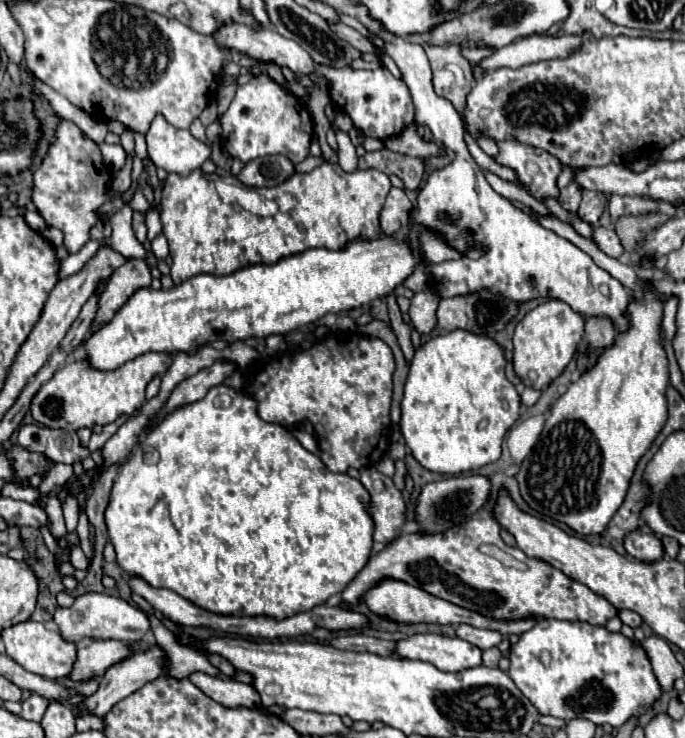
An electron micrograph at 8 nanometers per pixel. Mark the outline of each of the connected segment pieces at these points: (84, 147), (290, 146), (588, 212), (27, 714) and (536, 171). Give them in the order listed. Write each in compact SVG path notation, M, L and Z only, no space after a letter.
M58 119L56 137L40 167L34 171L32 203L48 227L56 227L64 233L64 247L70 255L78 253L88 243L90 229L100 221L98 209L114 199L122 199L122 193L112 189L112 173L104 163L98 145L74 123Z
M266 73L252 77L246 85L238 87L228 111L220 117L220 123L224 147L232 157L238 157L244 163L264 155L286 155L298 165L310 155L312 119L306 105Z
M584 191L582 193L582 203L580 203L580 209L578 209L578 217L590 225L594 225L604 207L606 207L606 201L608 201L608 195L602 193L602 191Z
M32 693L26 701L22 701L22 717L28 721L40 721L46 707L48 707L48 701L44 697Z
M500 141L498 149L500 155L496 161L512 167L530 195L536 199L544 199L548 195L558 197L556 177L562 171L562 163L554 155L518 141Z

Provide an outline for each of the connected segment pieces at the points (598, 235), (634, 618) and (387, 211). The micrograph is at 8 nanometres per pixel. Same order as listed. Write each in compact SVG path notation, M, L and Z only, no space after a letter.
M604 227L594 229L594 243L614 259L618 259L624 253L624 247L622 243L618 243L618 235L614 229L604 229Z
M622 609L622 611L618 611L618 617L622 619L622 623L630 625L632 629L634 629L634 627L638 627L638 625L642 623L642 617L640 617L638 613L634 613L634 611L628 611L628 609Z
M392 187L388 197L386 197L386 203L384 203L382 211L380 211L382 233L392 235L392 233L408 227L410 211L412 211L412 203L406 197L406 193L402 189L398 189L398 187Z

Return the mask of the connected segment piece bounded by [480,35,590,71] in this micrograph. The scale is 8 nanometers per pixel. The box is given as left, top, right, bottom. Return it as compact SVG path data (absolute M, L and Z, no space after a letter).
M588 35L582 37L526 37L518 39L516 43L510 43L502 49L498 49L492 57L486 57L480 61L480 65L486 71L494 71L500 67L512 67L518 69L522 65L540 61L540 59L552 59L552 57L566 57L570 51L574 51L582 41L588 41Z

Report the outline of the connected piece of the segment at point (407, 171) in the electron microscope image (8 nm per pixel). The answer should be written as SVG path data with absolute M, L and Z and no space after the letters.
M384 147L380 151L372 151L372 153L366 153L364 157L360 157L358 169L378 169L386 175L396 175L402 179L404 189L416 191L420 187L422 175L424 175L424 159L394 153Z

